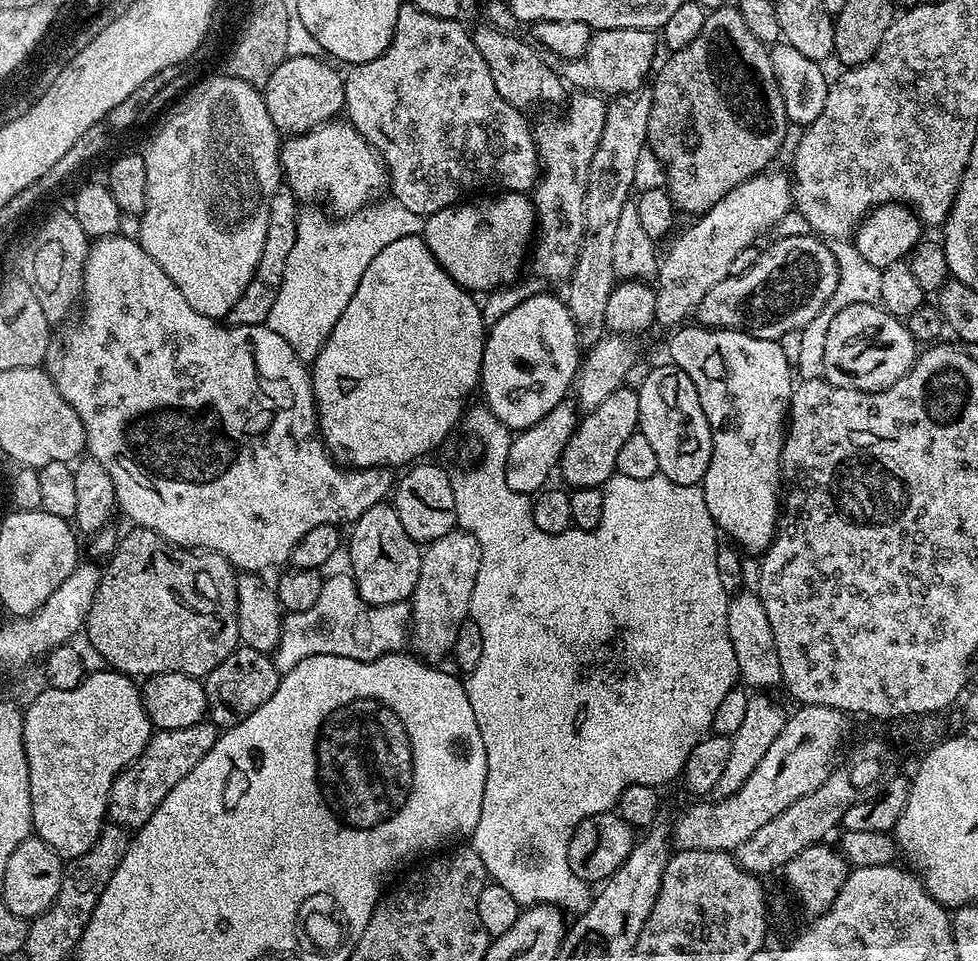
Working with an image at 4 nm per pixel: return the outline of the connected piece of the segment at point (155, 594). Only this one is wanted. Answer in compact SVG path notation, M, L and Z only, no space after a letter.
M139 526L129 527L129 532L119 537L116 542L116 549L111 556L107 557L100 573L98 590L94 594L94 602L90 602L88 616L84 619L83 631L88 632L88 640L92 643L92 648L105 660L109 669L123 672L126 676L133 678L147 678L157 676L163 672L177 672L203 678L222 662L222 658L230 655L240 644L238 634L238 614L236 613L236 577L237 569L232 567L231 562L222 558L217 552L205 552L203 550L193 550L191 548L181 548L179 544L171 544L164 536L159 536L157 532L151 532L148 528Z

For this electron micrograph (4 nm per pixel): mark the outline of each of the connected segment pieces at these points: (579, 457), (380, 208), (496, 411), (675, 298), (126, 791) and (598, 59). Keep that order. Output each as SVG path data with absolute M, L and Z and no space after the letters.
M622 386L606 398L600 406L587 413L577 423L570 442L560 455L558 476L565 480L569 489L573 488L600 488L607 485L611 476L616 475L616 463L620 448L626 443L630 434L638 431L638 391L635 387Z
M380 198L363 210L336 220L327 220L316 212L305 211L301 215L296 248L292 251L292 256L286 258L278 307L274 313L275 319L270 324L277 334L286 338L286 342L298 354L298 358L305 362L315 360L320 353L320 347L328 340L328 335L332 333L332 328L338 322L342 310L346 310L362 274L366 274L366 266L374 262L378 250L390 246L390 242L398 242L398 238L423 233L425 217L406 210L402 202Z
M525 295L522 302L518 302L518 306L514 306L514 310L510 310L510 314L502 314L502 318L498 318L498 322L494 322L487 329L484 338L484 353L482 354L482 370L480 371L479 391L484 391L483 403L494 414L494 418L498 418L498 422L502 422L509 430L519 430L521 428L529 428L534 426L534 422L538 422L550 414L550 410L554 410L554 406L558 406L558 402L562 402L573 387L576 379L576 373L580 370L580 361L582 359L582 345L580 336L576 332L574 326L574 318L570 318L570 310L567 303L563 299L560 300L556 296L532 296Z
M765 170L758 176L751 176L746 182L742 182L738 186L734 186L734 190L730 190L730 194L726 194L718 203L712 207L709 212L703 216L693 219L692 225L673 242L668 248L668 253L663 253L662 259L659 261L658 279L660 284L655 285L656 289L656 319L657 325L675 329L677 326L683 325L688 315L695 313L699 309L702 298L706 298L706 294L710 290L714 290L714 286L718 286L718 282L722 282L727 278L730 270L730 262L734 262L734 257L741 250L753 247L759 236L767 237L771 233L772 228L778 223L784 214L794 208L792 203L792 190L790 180L787 175L784 176L780 172L772 172L773 170Z
M201 722L194 726L182 726L182 730L166 730L165 728L153 731L148 745L138 754L138 758L128 767L117 774L108 795L107 819L113 824L120 824L123 828L135 830L143 826L158 810L162 798L210 754L210 746L214 746L218 729L211 722Z
M601 28L591 35L584 53L574 59L566 60L546 49L541 49L539 53L542 62L558 73L569 87L574 86L573 89L577 91L616 97L641 91L645 87L657 63L656 44L658 48L657 33L647 28Z

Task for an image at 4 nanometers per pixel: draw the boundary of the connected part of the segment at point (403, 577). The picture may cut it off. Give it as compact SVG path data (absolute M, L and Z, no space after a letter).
M388 502L370 506L370 510L366 510L366 514L362 514L354 521L350 531L352 533L349 536L347 533L346 536L346 552L348 548L348 560L352 563L350 575L356 582L356 589L360 597L367 604L373 604L374 606L405 603L411 597L414 586L418 586L422 548L421 545L410 538L410 534L406 534L396 509Z

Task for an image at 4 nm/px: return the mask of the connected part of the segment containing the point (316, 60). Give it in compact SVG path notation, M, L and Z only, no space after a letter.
M289 56L280 63L278 70L274 70L274 74L270 74L262 95L277 133L301 136L344 112L344 76L331 66L336 67L320 56Z

